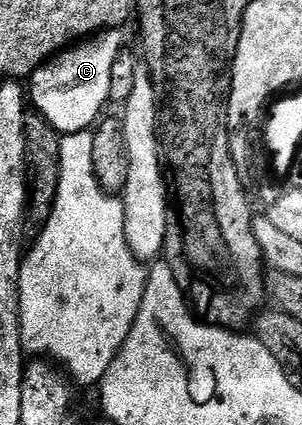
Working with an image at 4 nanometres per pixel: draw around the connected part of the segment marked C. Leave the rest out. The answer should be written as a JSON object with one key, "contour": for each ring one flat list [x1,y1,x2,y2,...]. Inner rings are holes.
{"contour":[[122,28,104,29,66,49,56,53,50,61,44,63,40,69,35,70,29,78,29,101,34,112,40,113,59,134,81,132,90,130,100,120,104,112,103,104,109,101,109,74,113,68,117,55,124,52]]}

